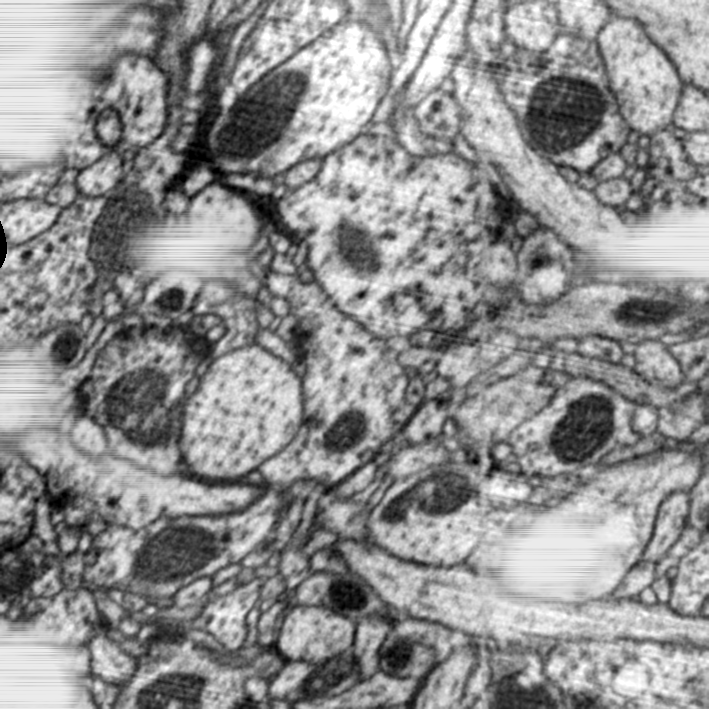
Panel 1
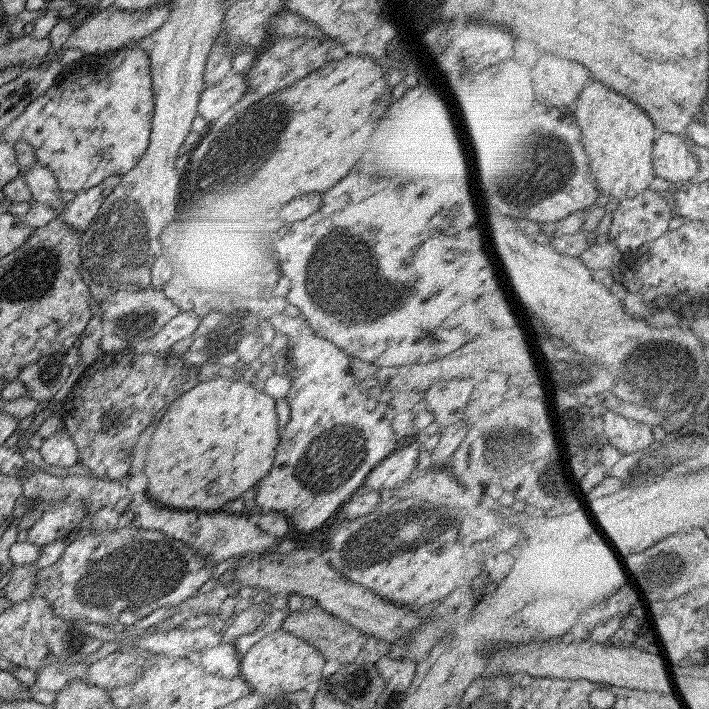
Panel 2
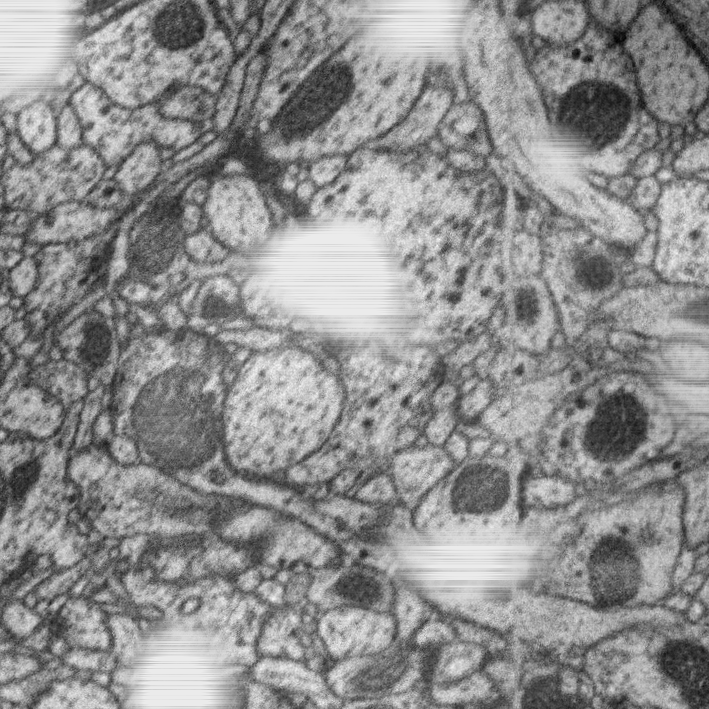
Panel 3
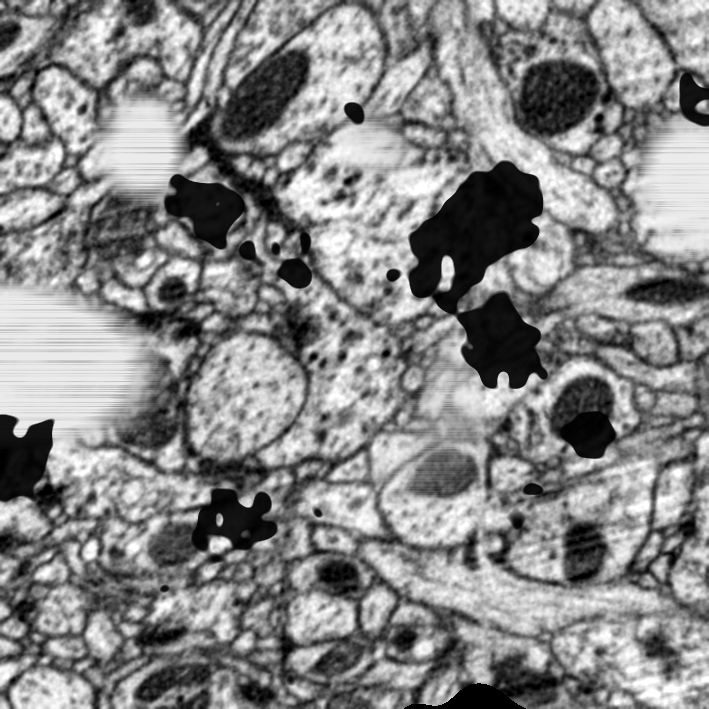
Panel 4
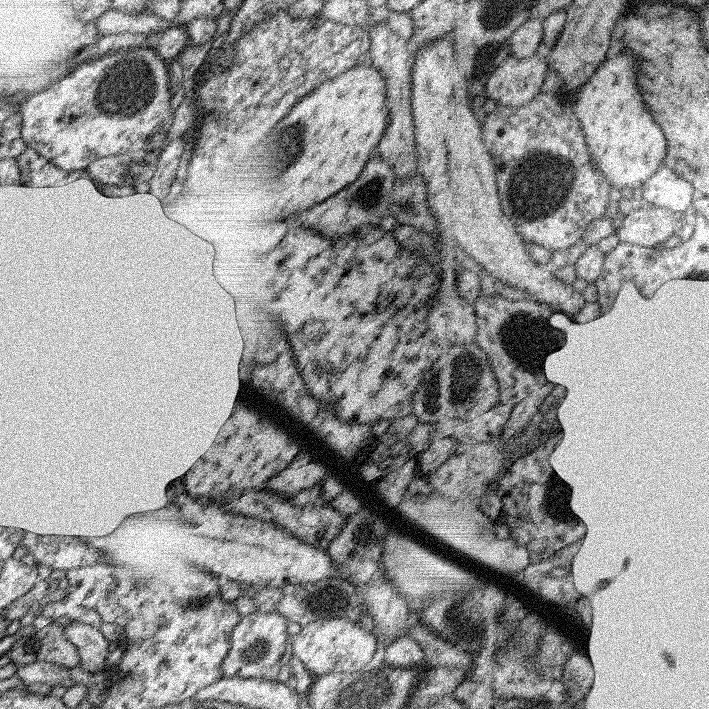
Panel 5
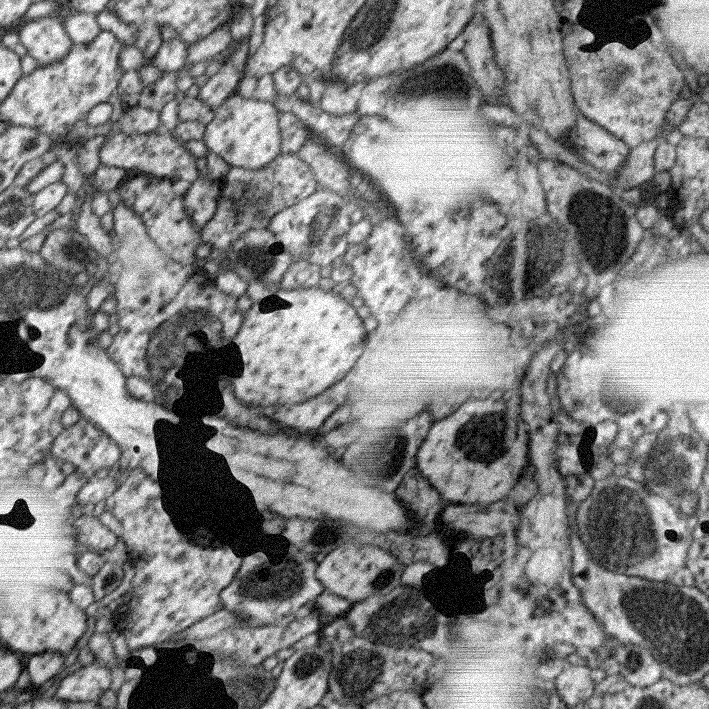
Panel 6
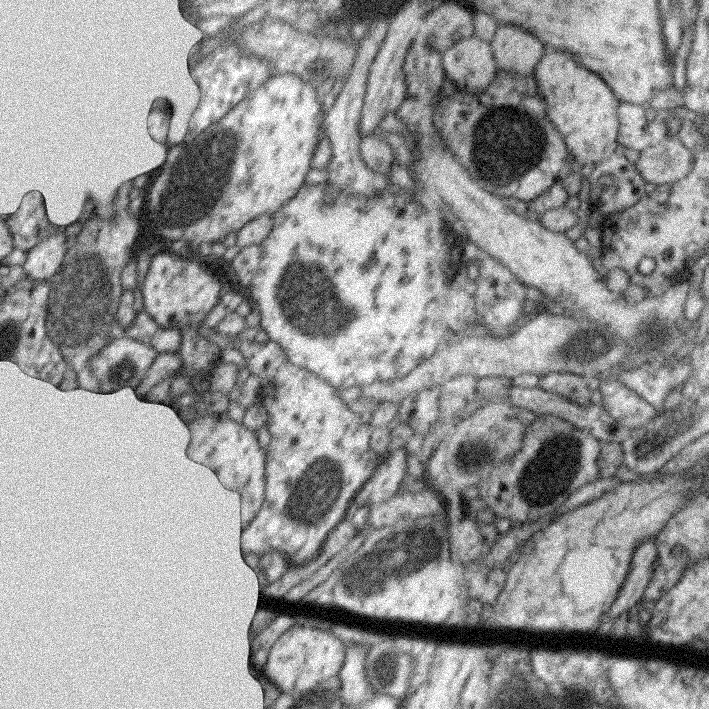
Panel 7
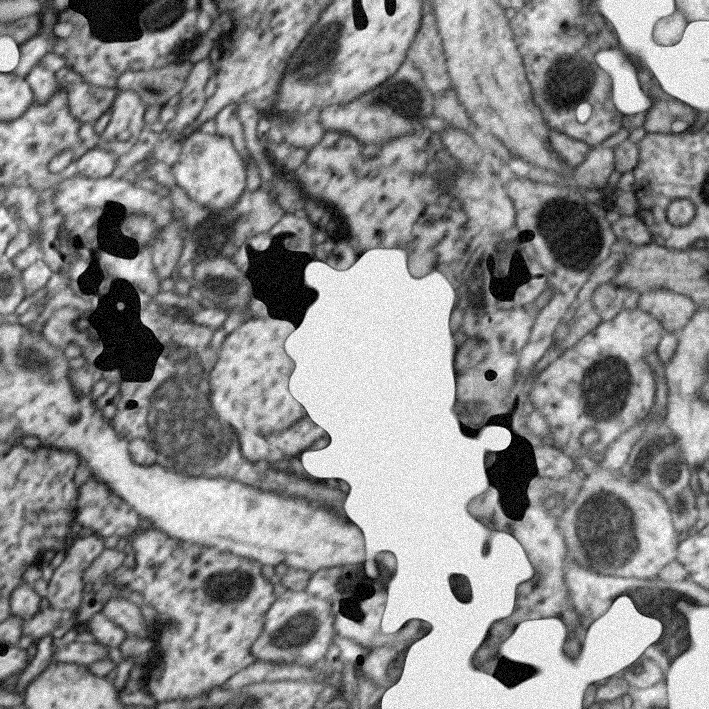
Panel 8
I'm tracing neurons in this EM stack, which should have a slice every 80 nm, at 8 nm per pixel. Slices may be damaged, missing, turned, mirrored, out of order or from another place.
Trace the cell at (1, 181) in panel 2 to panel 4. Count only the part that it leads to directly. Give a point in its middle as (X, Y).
(1, 116)

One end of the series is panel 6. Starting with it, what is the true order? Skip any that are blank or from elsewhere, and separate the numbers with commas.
6, 8, 5, 3, 4, 1, 7, 2

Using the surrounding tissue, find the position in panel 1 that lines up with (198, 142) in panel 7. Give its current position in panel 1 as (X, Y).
(255, 86)

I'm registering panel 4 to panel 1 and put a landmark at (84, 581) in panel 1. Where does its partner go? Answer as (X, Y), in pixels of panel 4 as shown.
(85, 573)

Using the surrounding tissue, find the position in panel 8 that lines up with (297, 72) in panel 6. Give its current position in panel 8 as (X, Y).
(256, 99)

